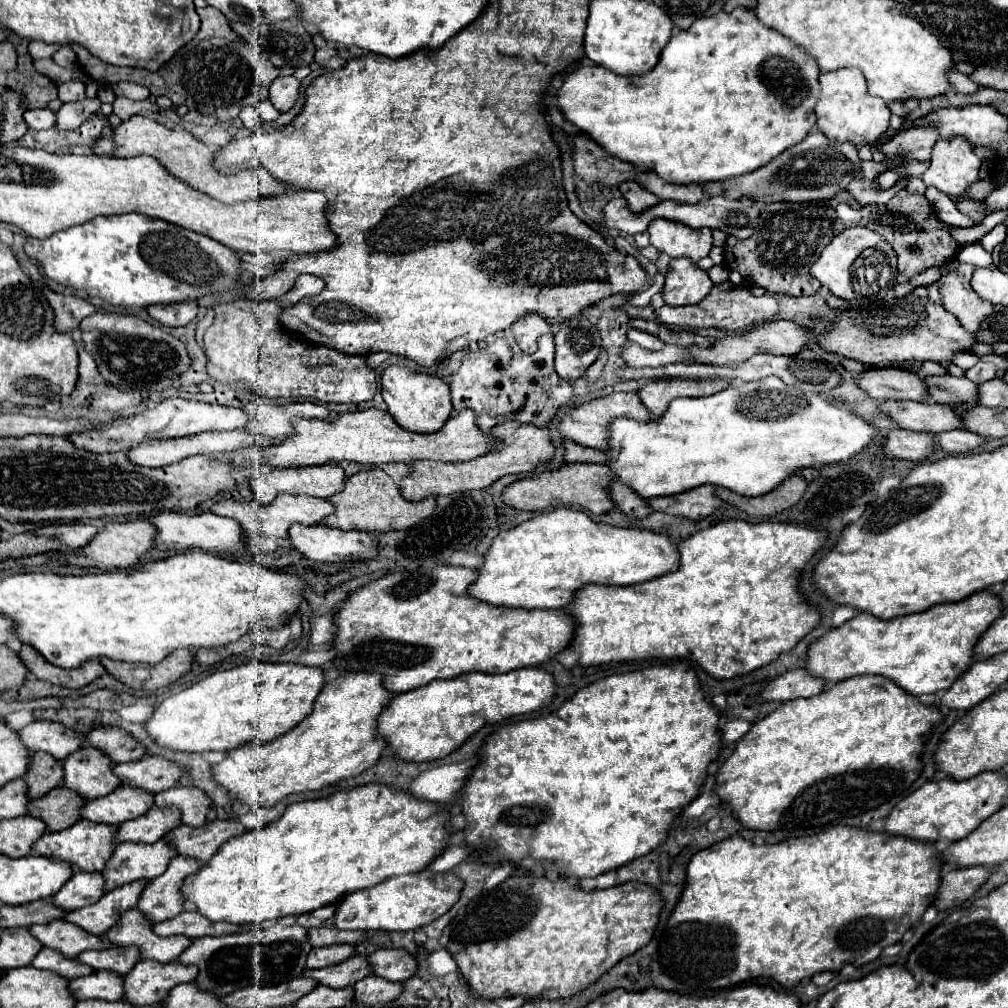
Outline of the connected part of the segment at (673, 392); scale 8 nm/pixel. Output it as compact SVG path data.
M666 377L650 381L646 387L638 391L640 401L652 417L660 417L668 403L676 397L706 397L726 389L728 383L722 379L680 379L680 377Z

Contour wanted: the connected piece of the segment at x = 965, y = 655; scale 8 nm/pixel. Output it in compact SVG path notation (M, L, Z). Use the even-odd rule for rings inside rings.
M980 591L956 603L934 605L922 613L910 613L910 615L902 615L894 619L878 619L876 615L860 613L854 619L846 621L844 625L830 629L822 639L818 639L808 649L806 669L816 677L826 679L828 685L854 677L854 675L884 675L888 679L894 679L896 685L900 685L904 691L912 695L946 691L960 675L964 675L970 669L974 661L976 641L990 627L990 623L994 623L1000 615L1004 615L1004 611L1006 607L1002 605L998 595L990 591Z

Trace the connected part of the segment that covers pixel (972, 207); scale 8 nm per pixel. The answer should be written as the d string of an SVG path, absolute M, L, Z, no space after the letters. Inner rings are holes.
M960 201L956 205L964 215L968 215L970 219L974 221L982 221L984 215L982 215L982 209L980 209L980 201Z

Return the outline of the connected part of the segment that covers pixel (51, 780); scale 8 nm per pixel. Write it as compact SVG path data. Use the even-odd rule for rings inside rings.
M32 753L32 763L24 779L28 785L28 797L38 799L40 795L46 795L46 791L62 785L62 761L48 753Z

